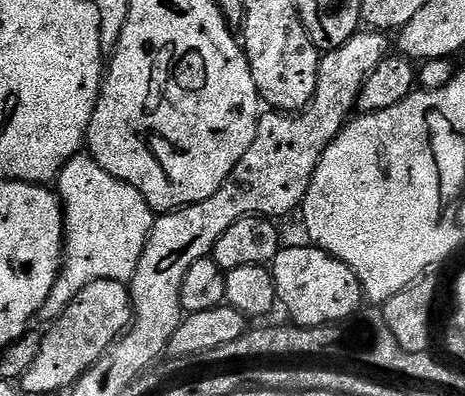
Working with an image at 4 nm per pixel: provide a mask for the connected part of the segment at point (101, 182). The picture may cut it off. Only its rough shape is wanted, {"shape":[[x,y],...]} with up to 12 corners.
{"shape":[[86,151],[57,178],[63,266],[39,309],[129,283],[156,218]]}

